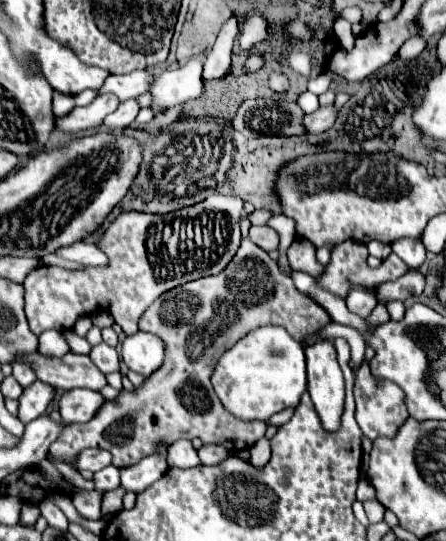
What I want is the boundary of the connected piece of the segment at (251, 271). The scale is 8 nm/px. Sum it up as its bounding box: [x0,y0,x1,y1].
[51,238,329,468]

